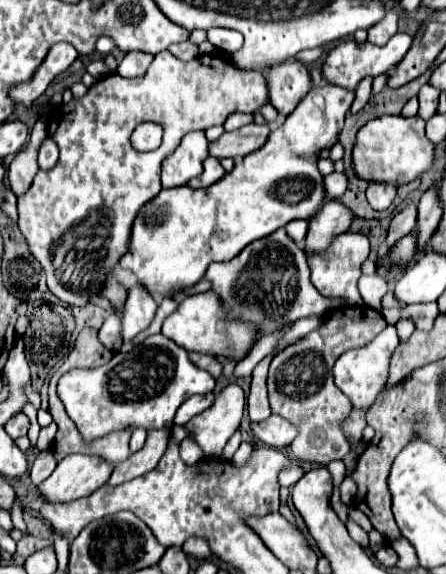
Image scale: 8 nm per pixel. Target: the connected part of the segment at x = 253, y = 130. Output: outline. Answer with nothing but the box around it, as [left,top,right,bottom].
[210,123,270,159]

